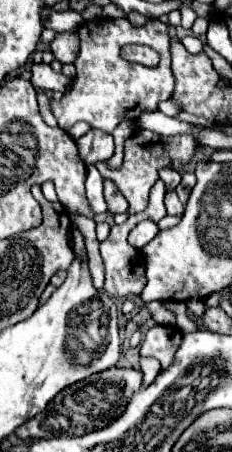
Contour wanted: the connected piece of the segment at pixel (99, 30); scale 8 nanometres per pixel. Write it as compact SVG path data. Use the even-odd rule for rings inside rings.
M99 18L81 24L77 34L81 38L81 52L75 60L77 74L71 82L71 90L65 92L61 100L49 98L51 112L63 130L83 120L91 124L91 128L101 128L111 134L123 118L129 118L133 122L143 112L155 112L159 102L173 96L175 78L171 72L169 24L163 24L157 18L149 18L143 26L133 26L127 18ZM128 44L147 44L157 50L161 54L159 66L147 68L143 64L123 60L119 50Z

